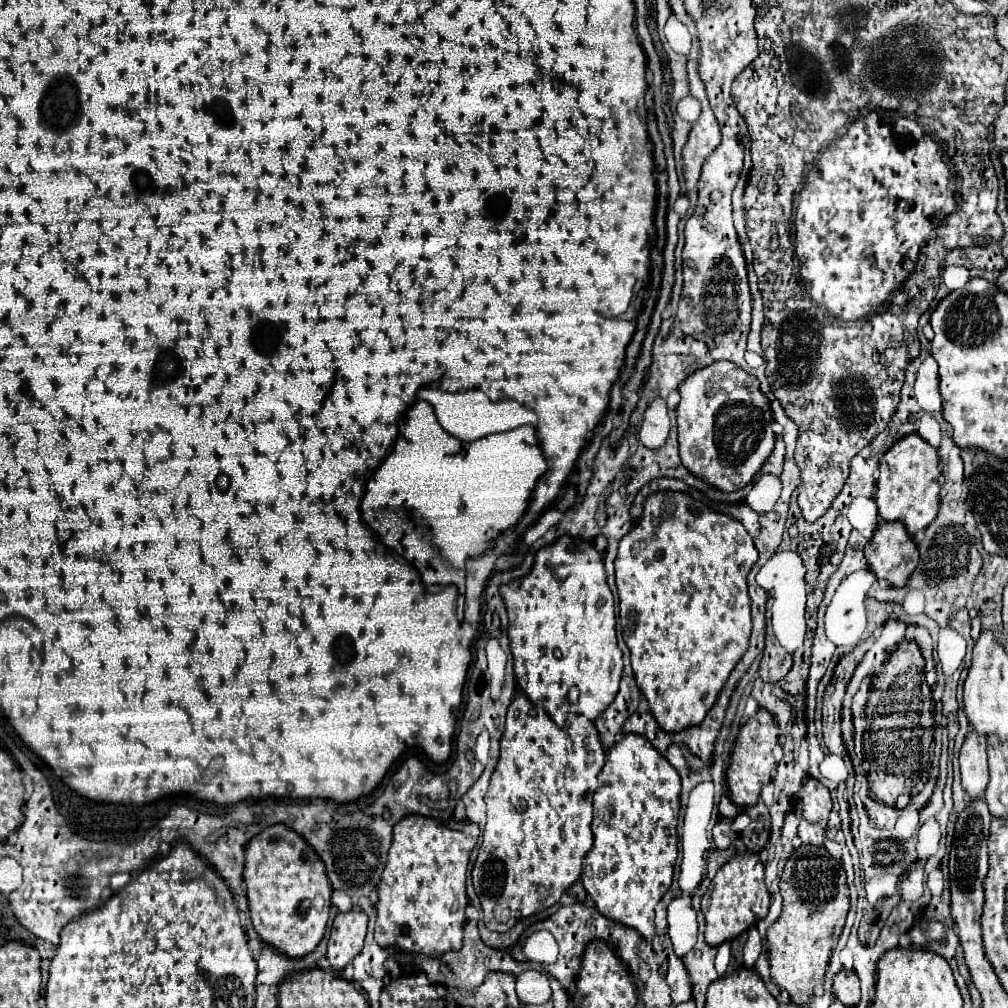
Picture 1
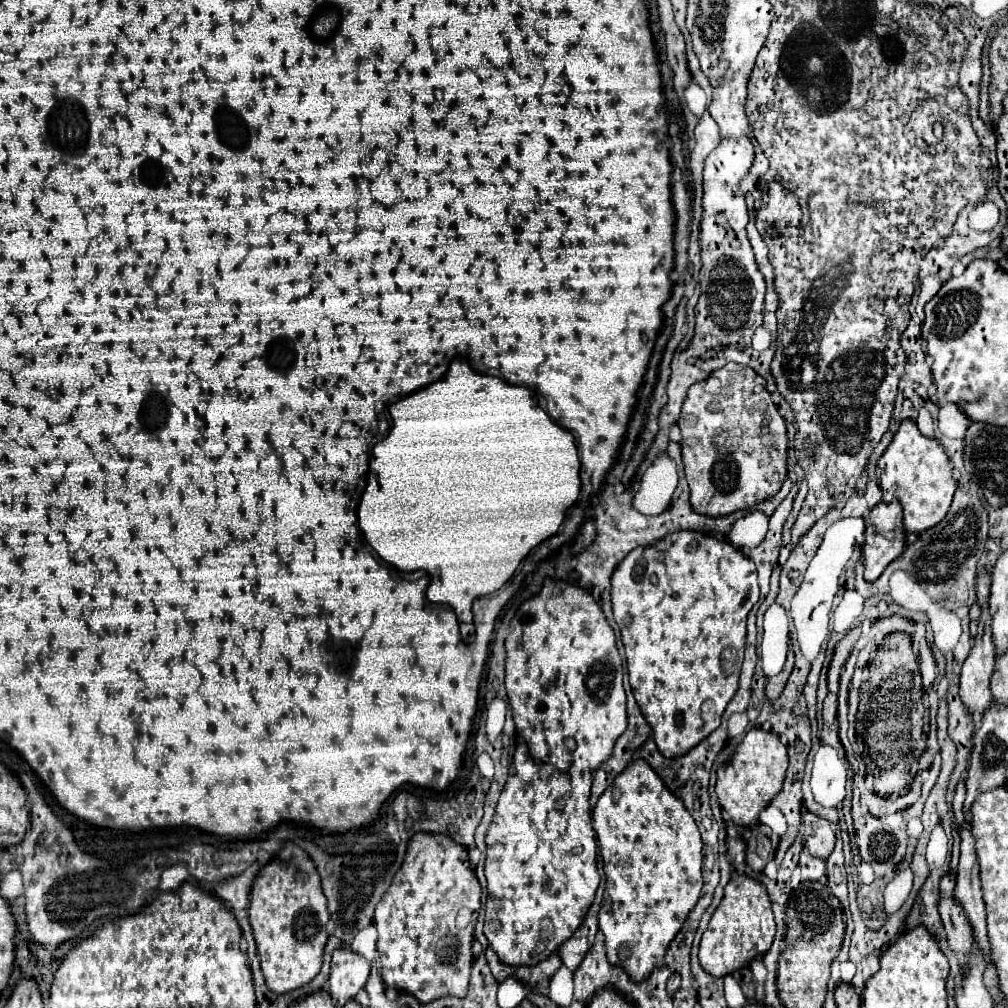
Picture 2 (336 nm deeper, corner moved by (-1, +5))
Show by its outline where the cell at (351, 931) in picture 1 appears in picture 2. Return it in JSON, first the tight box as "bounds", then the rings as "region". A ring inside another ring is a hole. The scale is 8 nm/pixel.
{"bounds":[329,949,369,1007],"region":[[[337,949],[331,959],[329,973],[329,995],[337,1007],[353,999],[367,983],[369,961],[351,949]]]}

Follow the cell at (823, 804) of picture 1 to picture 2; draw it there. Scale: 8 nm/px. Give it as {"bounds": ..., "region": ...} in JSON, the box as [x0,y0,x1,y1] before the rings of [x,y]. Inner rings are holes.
{"bounds":[803,811,835,859],"region":[[[803,811],[803,839],[805,839],[805,849],[819,859],[827,859],[835,847],[835,825],[829,821]]]}

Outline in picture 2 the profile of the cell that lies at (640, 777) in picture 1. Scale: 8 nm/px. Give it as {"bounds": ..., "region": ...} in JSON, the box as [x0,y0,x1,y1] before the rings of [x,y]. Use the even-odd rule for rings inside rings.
{"bounds":[593,761,703,983],"region":[[[647,761],[629,763],[599,797],[593,829],[607,877],[599,911],[607,957],[611,965],[621,965],[635,983],[641,983],[655,967],[663,965],[665,949],[701,897],[703,843],[699,829]]]}

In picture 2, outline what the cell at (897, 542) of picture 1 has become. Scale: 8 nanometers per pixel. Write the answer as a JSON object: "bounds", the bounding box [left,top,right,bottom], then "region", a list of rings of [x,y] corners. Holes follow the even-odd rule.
{"bounds":[863,503,905,581],"region":[[[877,503],[865,519],[863,565],[865,579],[875,581],[885,567],[897,559],[905,549],[905,527],[901,503]]]}

